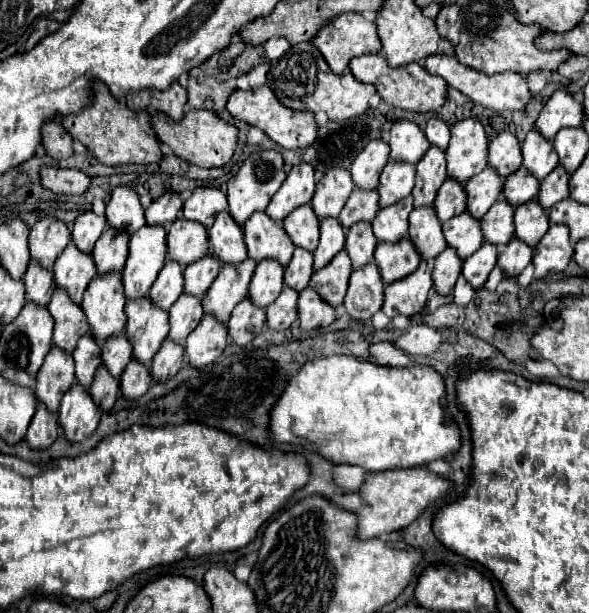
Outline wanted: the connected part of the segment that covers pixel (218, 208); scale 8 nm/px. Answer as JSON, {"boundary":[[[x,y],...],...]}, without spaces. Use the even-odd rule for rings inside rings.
{"boundary":[[[195,188],[183,206],[183,216],[211,228],[215,216],[227,210],[227,196],[219,188]]]}

